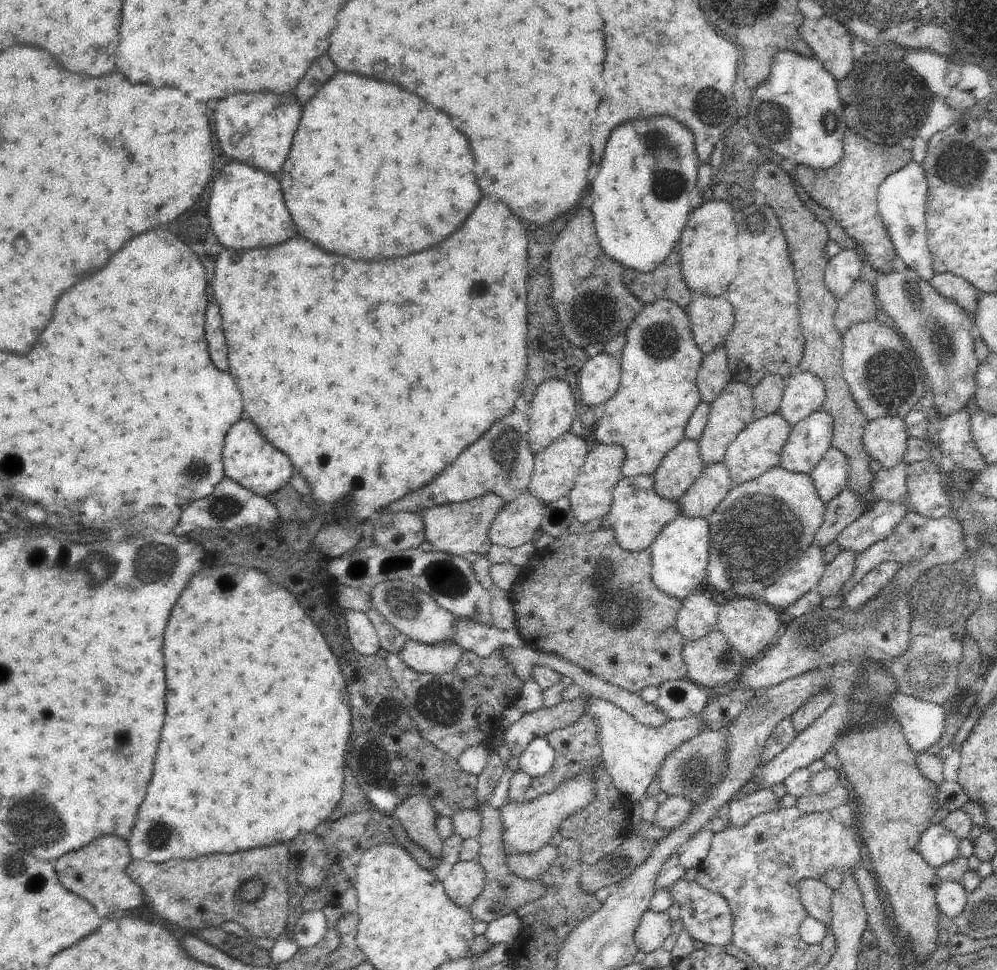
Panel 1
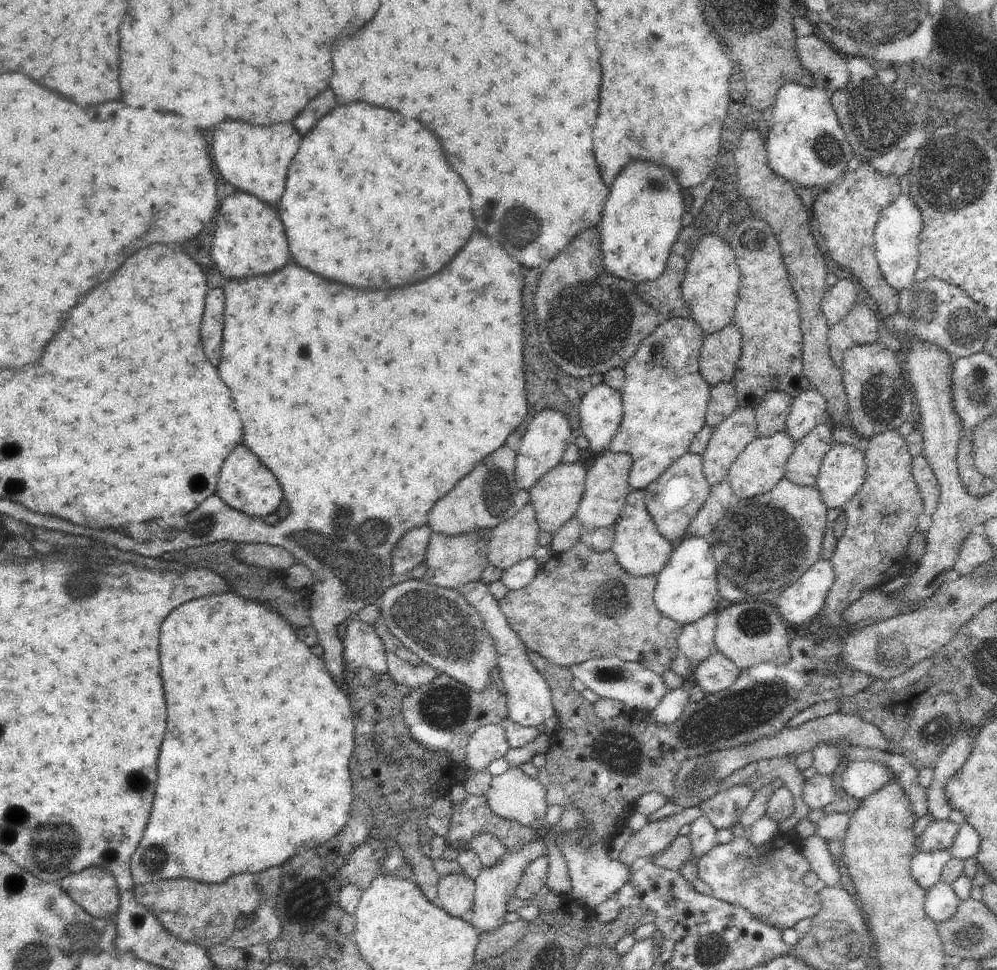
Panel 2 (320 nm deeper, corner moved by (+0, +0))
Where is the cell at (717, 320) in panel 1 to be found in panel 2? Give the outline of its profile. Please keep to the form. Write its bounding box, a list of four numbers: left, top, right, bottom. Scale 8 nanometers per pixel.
[699,323,742,386]

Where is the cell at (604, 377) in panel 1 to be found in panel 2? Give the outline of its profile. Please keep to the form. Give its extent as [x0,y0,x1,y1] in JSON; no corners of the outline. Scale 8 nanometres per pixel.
[579,382,623,454]

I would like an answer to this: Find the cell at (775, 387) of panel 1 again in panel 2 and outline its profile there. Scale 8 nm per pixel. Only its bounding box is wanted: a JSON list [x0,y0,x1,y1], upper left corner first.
[755,391,794,438]

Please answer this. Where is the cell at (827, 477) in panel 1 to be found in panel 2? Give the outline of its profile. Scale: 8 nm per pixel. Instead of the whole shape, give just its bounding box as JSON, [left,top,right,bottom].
[815,443,867,509]

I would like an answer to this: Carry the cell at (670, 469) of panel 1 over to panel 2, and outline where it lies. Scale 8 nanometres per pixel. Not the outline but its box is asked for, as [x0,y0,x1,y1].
[645,452,711,546]

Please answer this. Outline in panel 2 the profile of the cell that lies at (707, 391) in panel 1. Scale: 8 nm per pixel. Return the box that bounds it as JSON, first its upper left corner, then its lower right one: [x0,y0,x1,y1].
[705,383,739,428]

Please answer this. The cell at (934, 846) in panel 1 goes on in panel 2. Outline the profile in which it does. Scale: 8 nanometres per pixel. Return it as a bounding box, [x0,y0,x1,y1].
[910,850,952,888]

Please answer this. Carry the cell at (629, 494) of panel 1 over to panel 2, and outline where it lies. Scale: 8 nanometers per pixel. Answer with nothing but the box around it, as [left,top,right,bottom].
[612,489,675,576]

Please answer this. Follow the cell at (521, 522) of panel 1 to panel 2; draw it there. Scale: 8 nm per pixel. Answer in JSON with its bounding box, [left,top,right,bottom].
[487,505,539,572]

